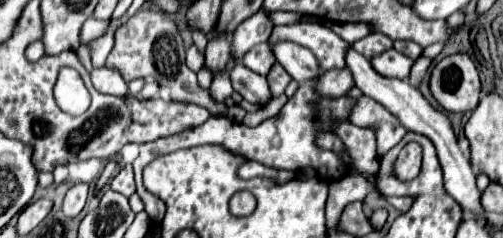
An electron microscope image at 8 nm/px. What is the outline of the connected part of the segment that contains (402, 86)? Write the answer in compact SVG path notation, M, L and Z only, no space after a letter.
M351 46L351 48L347 50L347 54L345 54L345 62L347 62L347 68L349 68L351 74L353 74L355 86L357 86L365 96L369 96L369 98L381 102L389 112L393 112L393 114L401 120L401 124L403 124L407 130L417 132L417 134L423 134L423 136L427 136L427 138L435 144L437 156L439 156L439 162L441 162L441 168L443 168L443 178L445 178L445 190L447 190L447 194L449 194L453 200L457 200L465 210L473 212L479 222L483 222L483 220L485 220L485 212L481 210L481 204L479 204L481 192L479 192L477 186L475 186L475 172L473 172L473 168L471 168L471 162L461 154L461 150L459 150L459 146L457 146L457 138L455 138L455 134L453 134L453 128L451 128L449 118L443 116L439 110L435 110L435 108L423 98L423 94L421 94L415 86L407 84L405 80L385 78L385 76L377 74L377 72L371 68L371 62L369 62L365 56L361 56L359 52L355 52L353 46Z

